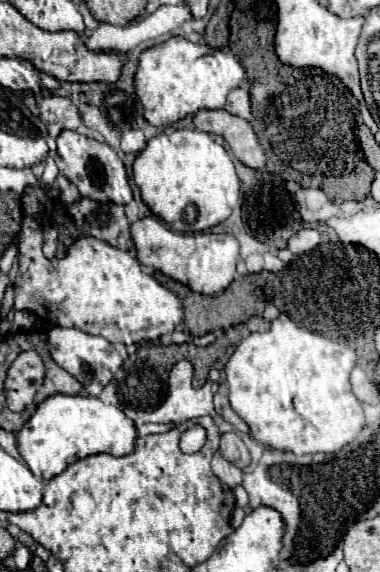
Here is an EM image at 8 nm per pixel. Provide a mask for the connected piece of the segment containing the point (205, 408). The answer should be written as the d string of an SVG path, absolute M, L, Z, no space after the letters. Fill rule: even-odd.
M186 359L178 361L178 363L172 367L172 371L170 371L168 395L166 395L164 403L162 403L158 409L154 409L154 411L142 411L141 408L125 406L123 409L124 413L137 427L146 423L164 423L164 425L174 425L174 427L176 427L176 425L184 423L186 419L192 419L192 417L198 417L198 415L210 415L210 417L216 421L216 425L220 427L222 433L224 433L224 431L234 431L234 427L228 425L228 423L214 411L210 383L206 383L206 385L200 387L200 389L194 389L194 387L192 387L192 371L194 371L194 367L192 367L190 361L186 361Z

